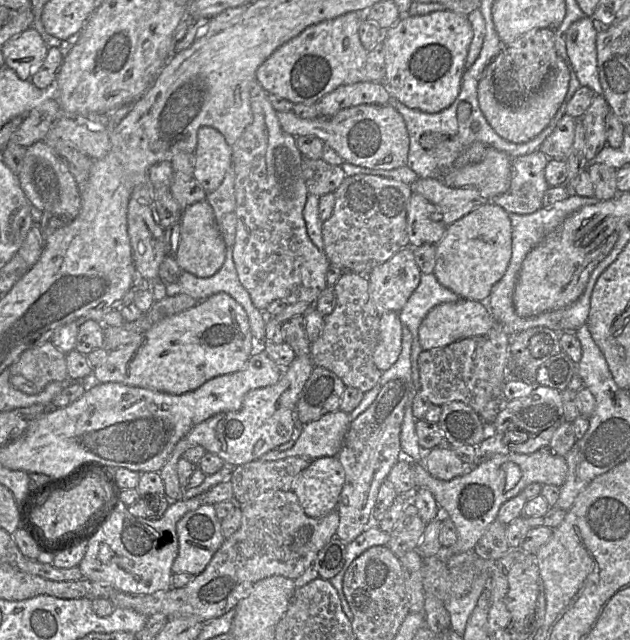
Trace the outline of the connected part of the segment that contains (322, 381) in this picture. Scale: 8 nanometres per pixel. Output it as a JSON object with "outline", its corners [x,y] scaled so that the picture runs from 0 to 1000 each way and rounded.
{"outline":[[[500,572],[471,630],[471,655],[486,664],[540,639],[549,603],[529,581]]]}

